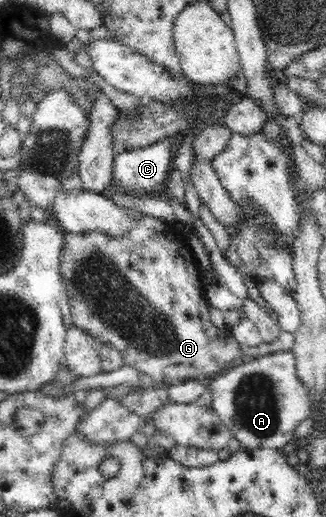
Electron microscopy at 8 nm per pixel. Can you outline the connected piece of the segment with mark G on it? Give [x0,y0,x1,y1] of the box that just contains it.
[60,208,246,386]

